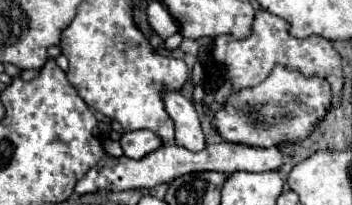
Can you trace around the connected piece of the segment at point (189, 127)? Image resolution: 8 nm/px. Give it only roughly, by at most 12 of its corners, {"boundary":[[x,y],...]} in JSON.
{"boundary":[[163,91],[175,123],[175,143],[191,151],[205,147],[199,115],[179,91]]}

